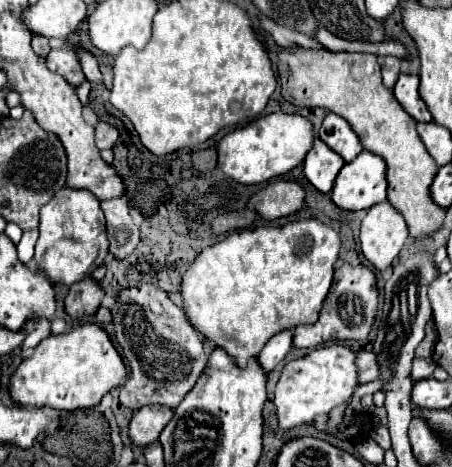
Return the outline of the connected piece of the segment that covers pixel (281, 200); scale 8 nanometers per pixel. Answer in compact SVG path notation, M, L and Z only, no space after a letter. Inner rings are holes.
M276 180L256 192L252 196L252 204L264 220L278 220L282 216L290 216L302 210L304 190L296 182Z

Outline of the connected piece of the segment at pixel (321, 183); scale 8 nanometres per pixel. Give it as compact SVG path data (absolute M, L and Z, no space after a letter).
M316 138L314 148L304 160L304 174L316 190L330 192L342 166L344 160L334 150L330 150L320 138Z

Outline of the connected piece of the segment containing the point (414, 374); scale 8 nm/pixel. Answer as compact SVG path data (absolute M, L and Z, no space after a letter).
M414 358L412 362L412 372L410 372L410 378L412 380L426 380L432 376L432 372L436 370L436 362L434 360L420 360L420 358Z

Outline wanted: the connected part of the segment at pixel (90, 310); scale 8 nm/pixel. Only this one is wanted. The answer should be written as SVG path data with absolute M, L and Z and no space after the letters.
M84 278L82 282L76 282L70 286L70 292L66 296L66 314L70 318L82 318L82 316L94 316L100 308L100 302L104 298L104 290L100 284L92 278Z

